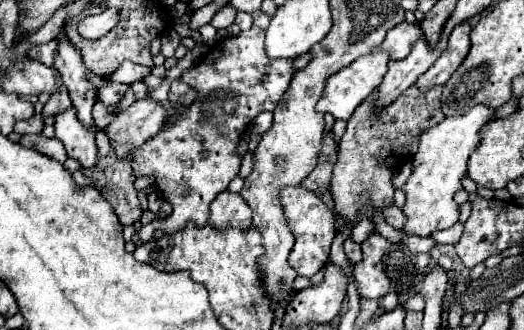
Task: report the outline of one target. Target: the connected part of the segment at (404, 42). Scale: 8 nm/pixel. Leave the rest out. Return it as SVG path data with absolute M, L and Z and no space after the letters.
M401 22L389 28L383 44L377 50L389 52L391 60L403 60L411 52L411 44L415 42L415 38L419 38L419 34L421 34L421 28L417 24Z

